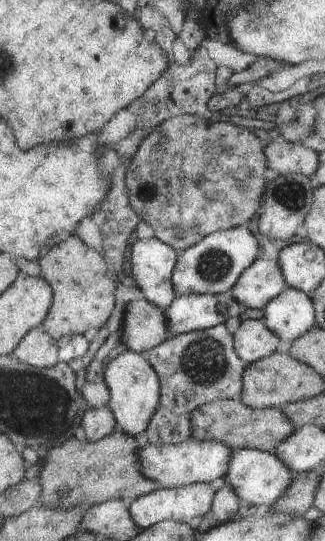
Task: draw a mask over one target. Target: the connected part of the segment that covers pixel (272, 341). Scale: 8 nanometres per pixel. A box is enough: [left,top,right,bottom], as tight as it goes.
[234,320,281,364]

